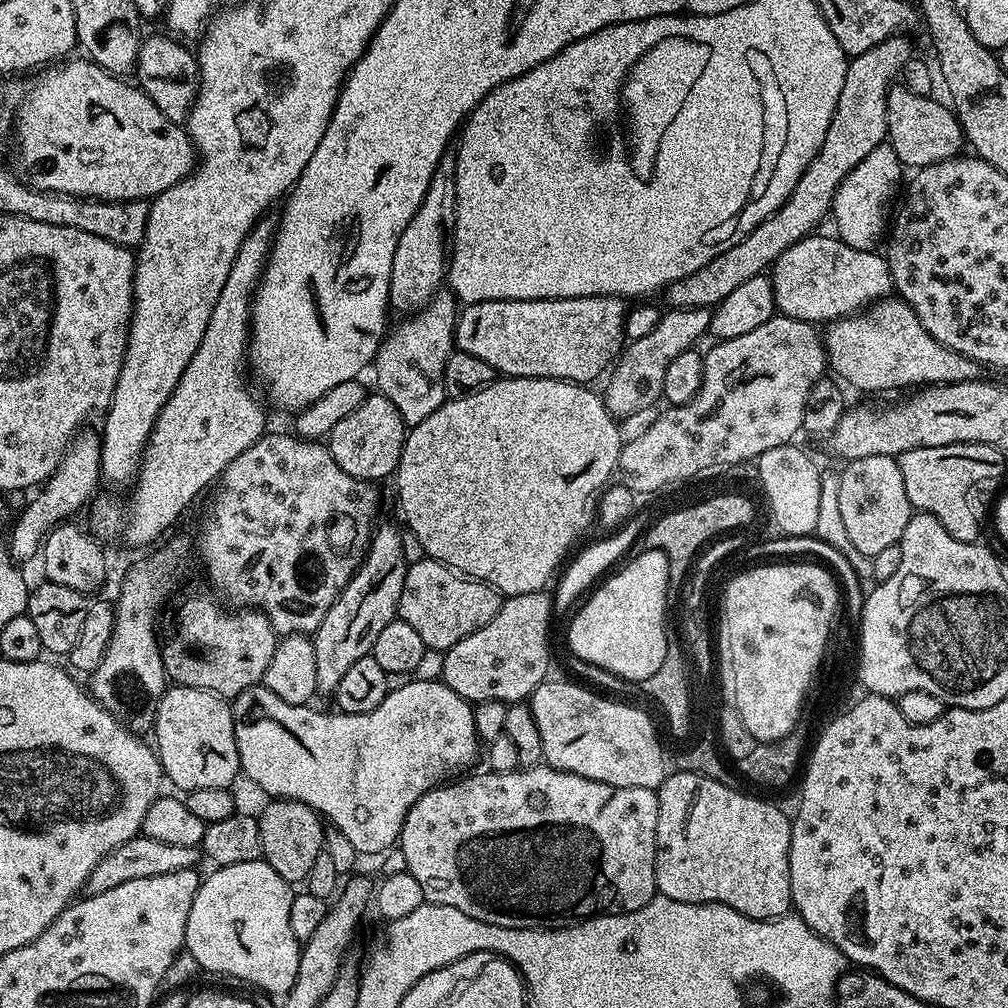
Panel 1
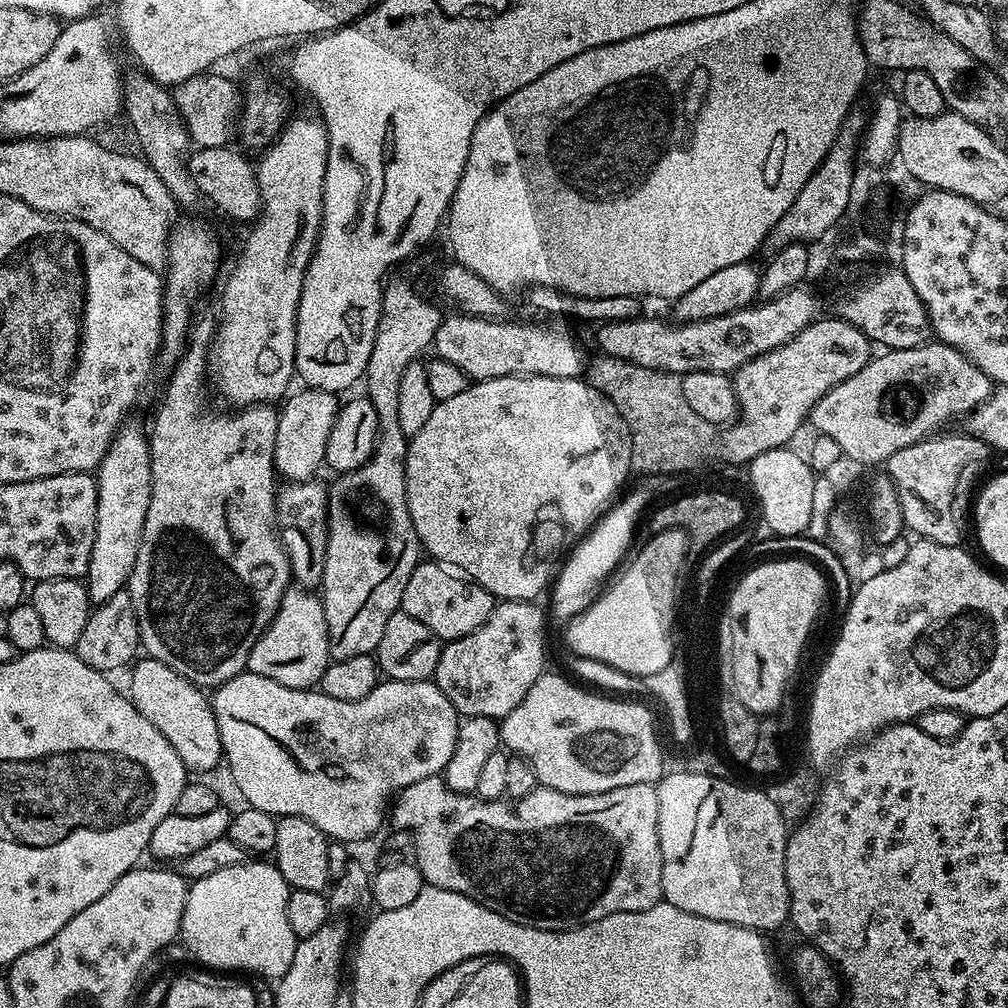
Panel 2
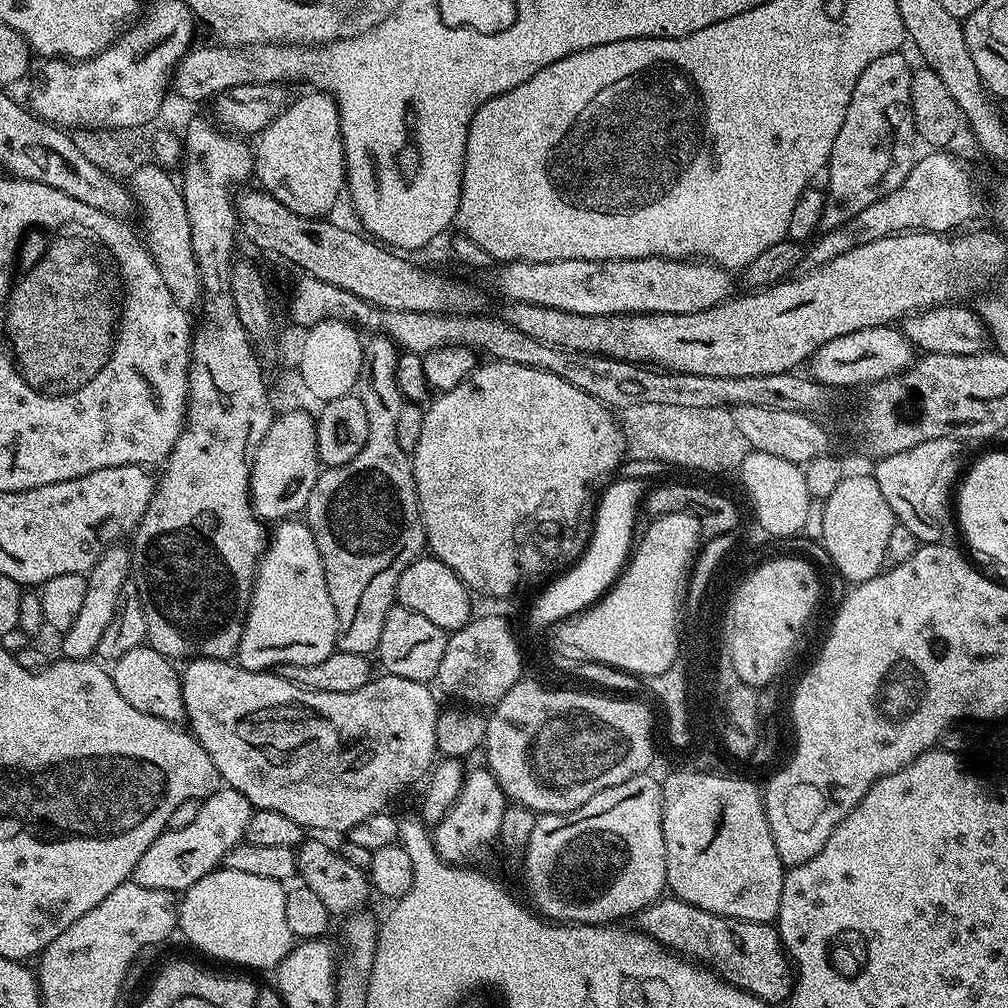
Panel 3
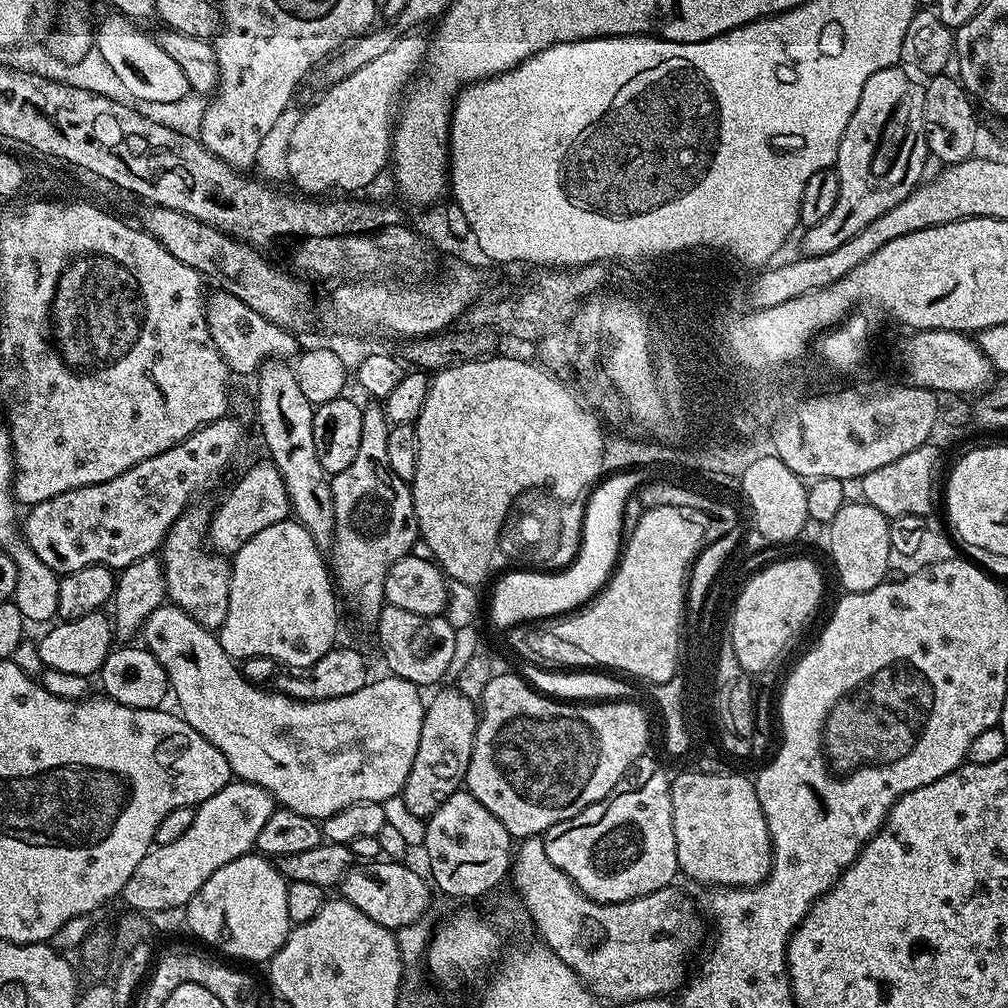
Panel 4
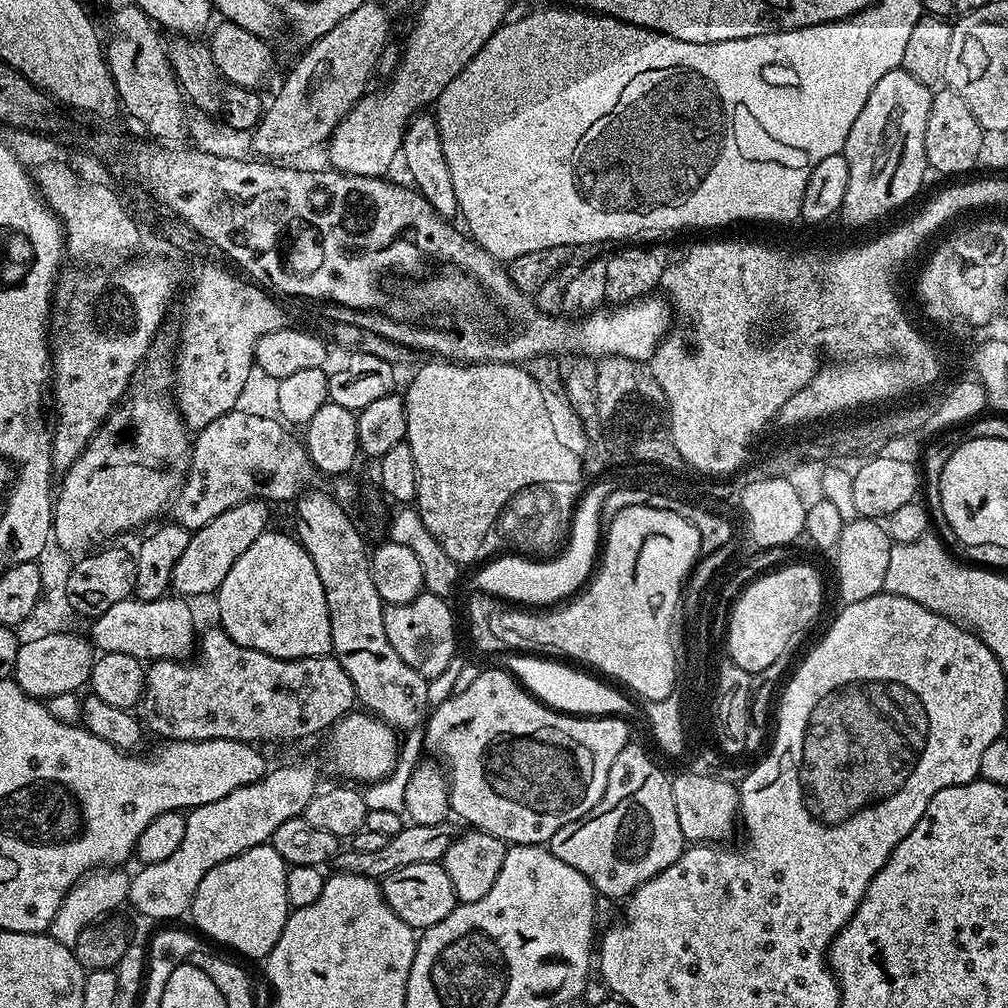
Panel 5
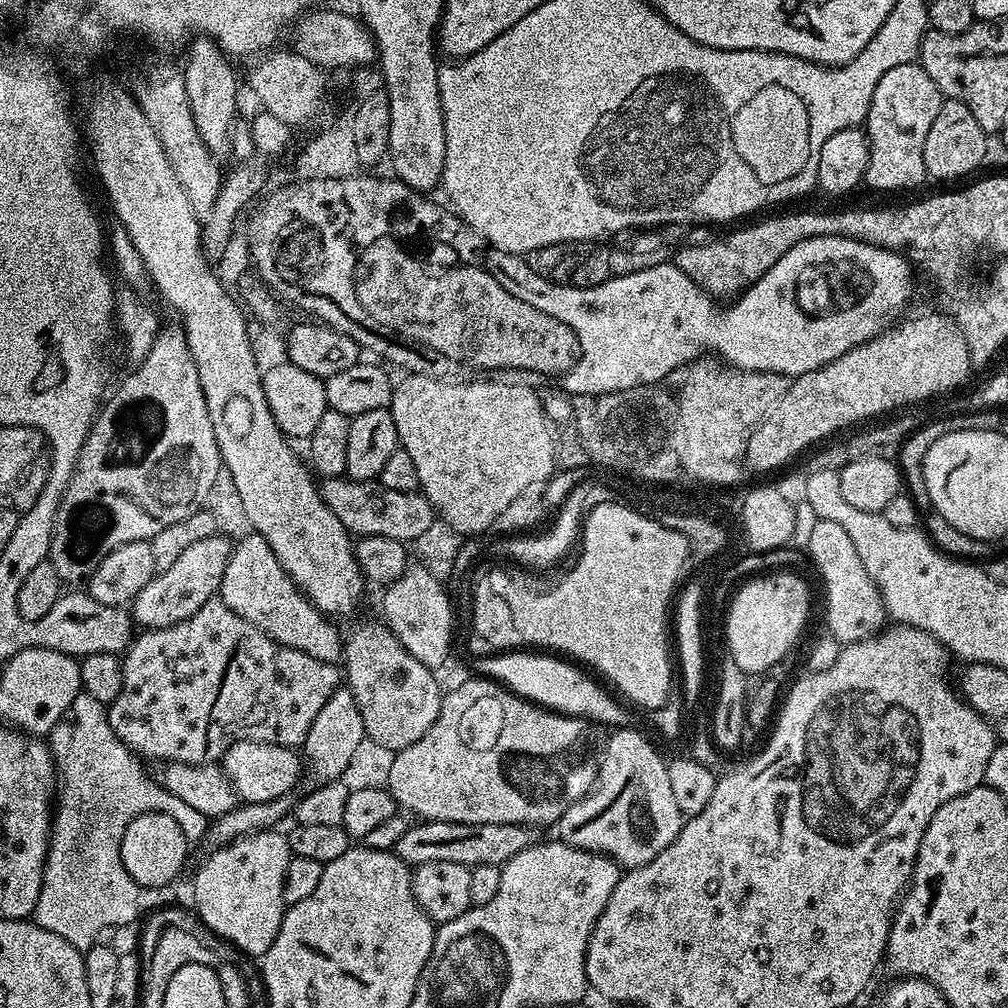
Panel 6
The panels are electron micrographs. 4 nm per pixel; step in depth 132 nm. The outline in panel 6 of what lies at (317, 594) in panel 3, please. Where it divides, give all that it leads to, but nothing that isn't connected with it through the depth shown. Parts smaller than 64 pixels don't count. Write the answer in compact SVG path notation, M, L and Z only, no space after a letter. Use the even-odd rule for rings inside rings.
M255 534L247 535L240 541L235 541L226 574L222 574L219 599L224 600L226 606L234 610L234 614L246 618L246 622L258 626L258 630L274 638L274 642L302 650L310 654L310 658L339 665L344 655L342 632L340 636L339 630L332 625L335 623L323 612L319 612L289 578L286 570L282 570L266 538Z

